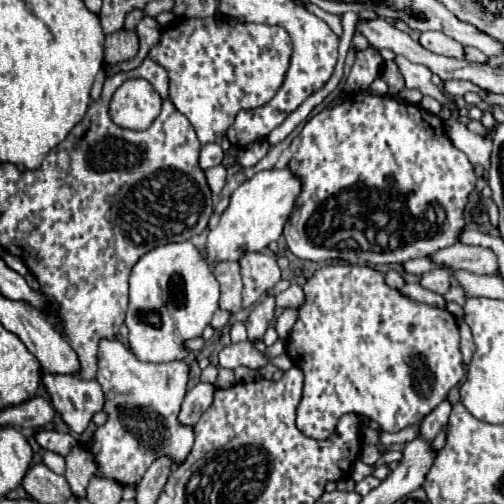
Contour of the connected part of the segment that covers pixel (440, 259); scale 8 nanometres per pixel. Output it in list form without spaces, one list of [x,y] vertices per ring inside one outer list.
[[[456,243],[452,247],[440,249],[432,255],[432,259],[450,269],[466,269],[476,275],[498,275],[498,259],[494,251],[486,247]]]

